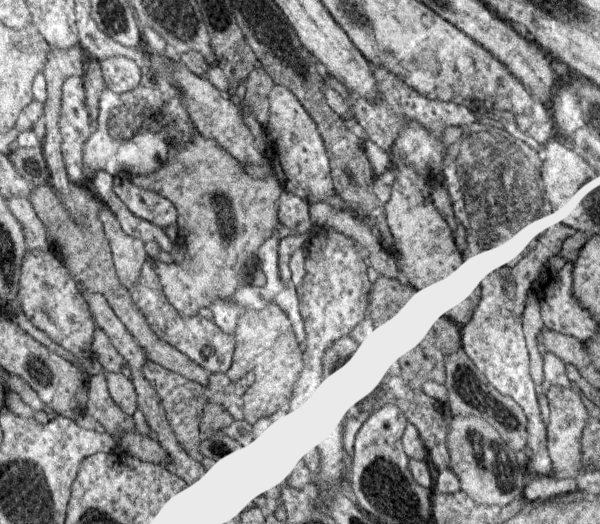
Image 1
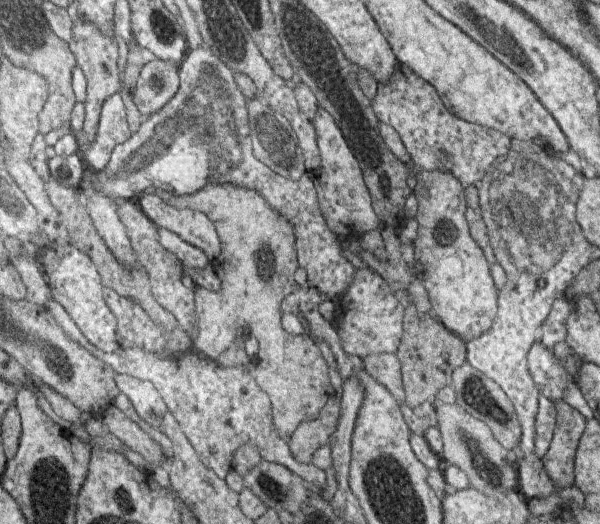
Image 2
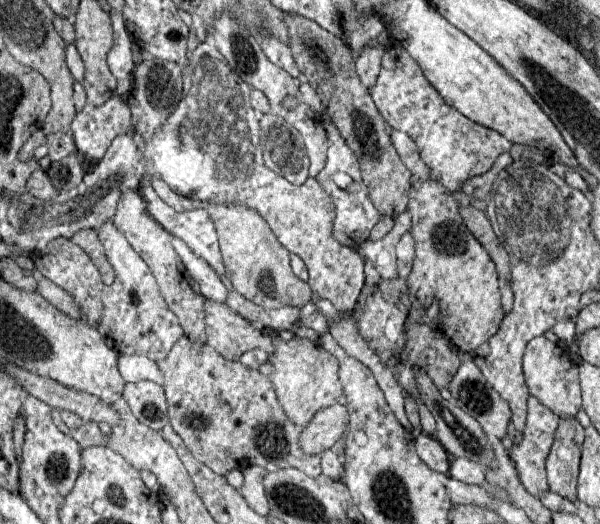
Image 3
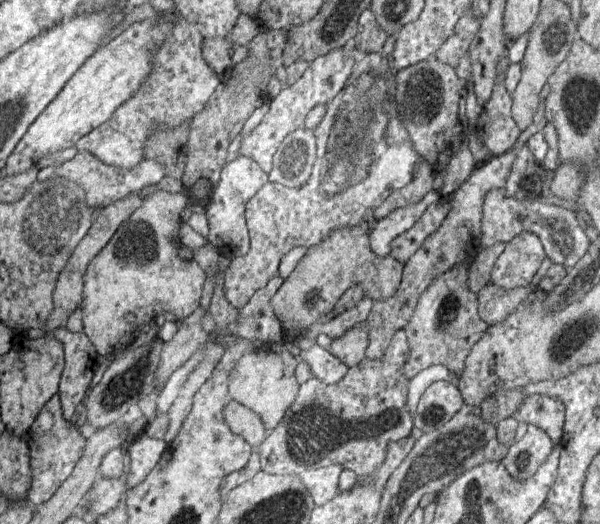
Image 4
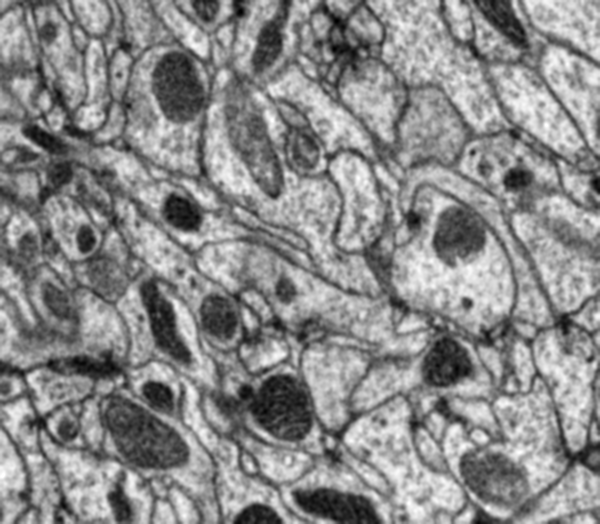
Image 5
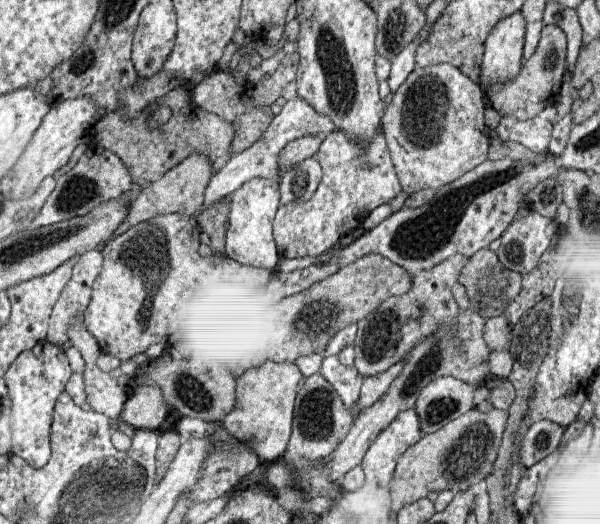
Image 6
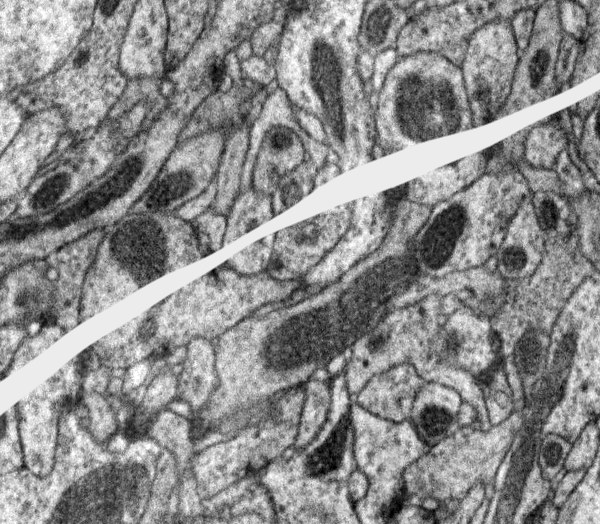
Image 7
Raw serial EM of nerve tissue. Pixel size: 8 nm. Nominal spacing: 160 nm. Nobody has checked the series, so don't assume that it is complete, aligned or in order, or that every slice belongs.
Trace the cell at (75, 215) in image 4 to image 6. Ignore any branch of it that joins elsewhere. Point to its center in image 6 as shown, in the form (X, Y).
(31, 302)

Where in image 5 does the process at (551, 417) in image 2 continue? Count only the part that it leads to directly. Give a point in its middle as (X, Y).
(503, 478)

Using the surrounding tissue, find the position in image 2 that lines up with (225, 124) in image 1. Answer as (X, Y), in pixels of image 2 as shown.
(261, 138)

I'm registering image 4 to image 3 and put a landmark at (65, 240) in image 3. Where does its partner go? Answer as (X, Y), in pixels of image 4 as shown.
(520, 244)

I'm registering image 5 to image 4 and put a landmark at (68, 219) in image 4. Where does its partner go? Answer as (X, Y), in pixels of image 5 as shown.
(525, 205)

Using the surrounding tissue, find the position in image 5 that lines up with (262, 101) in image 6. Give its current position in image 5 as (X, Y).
(345, 85)

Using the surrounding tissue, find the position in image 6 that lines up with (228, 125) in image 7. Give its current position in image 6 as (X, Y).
(235, 137)

